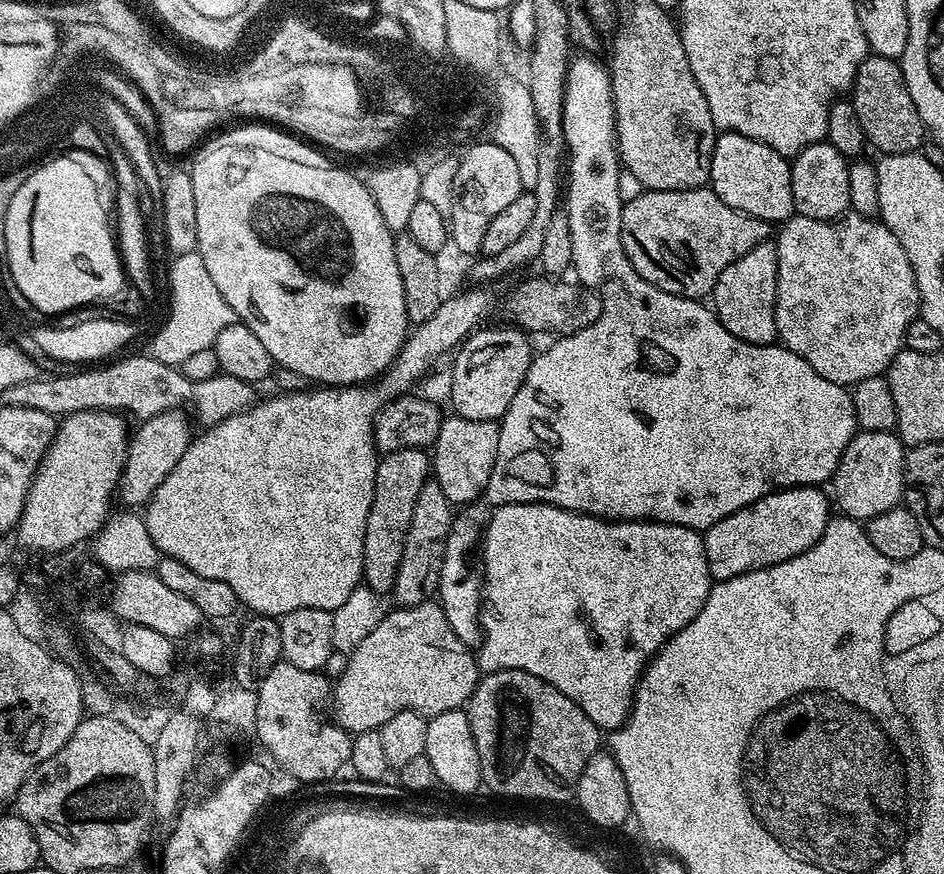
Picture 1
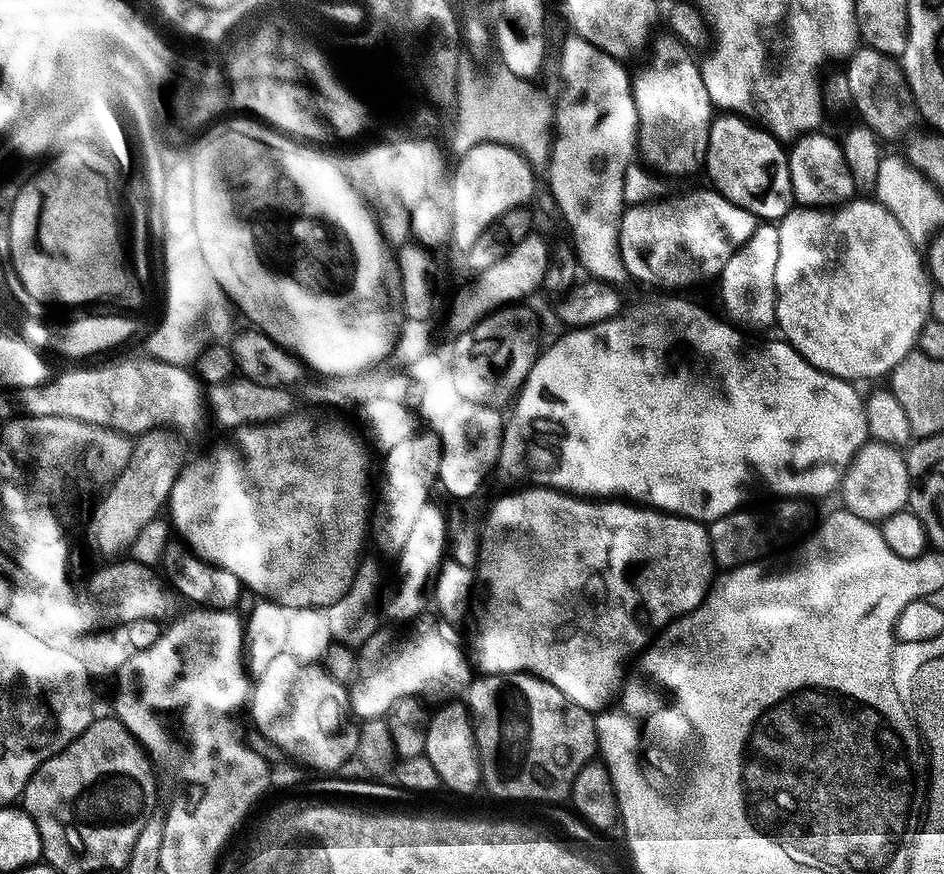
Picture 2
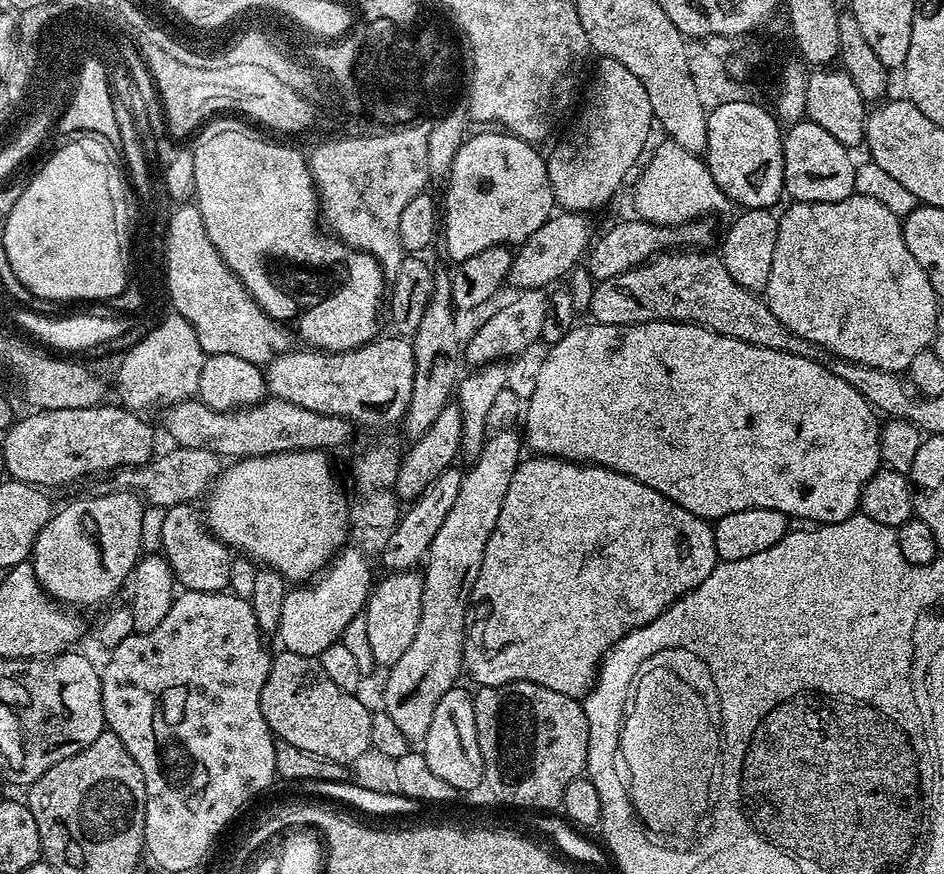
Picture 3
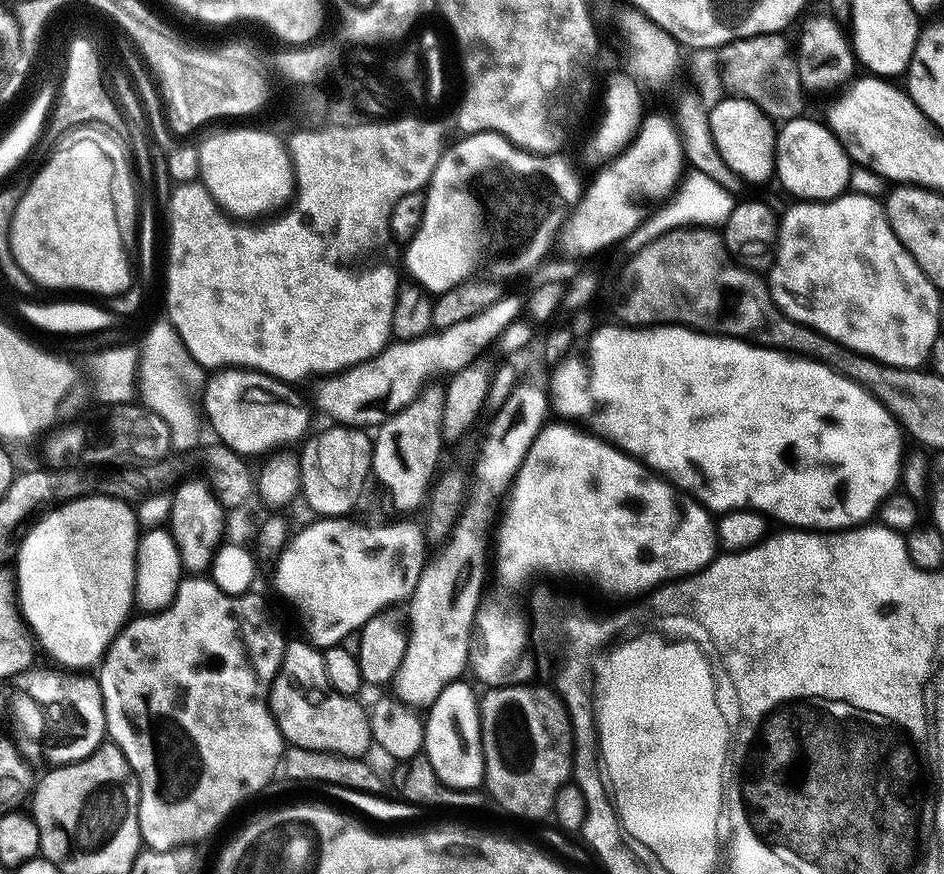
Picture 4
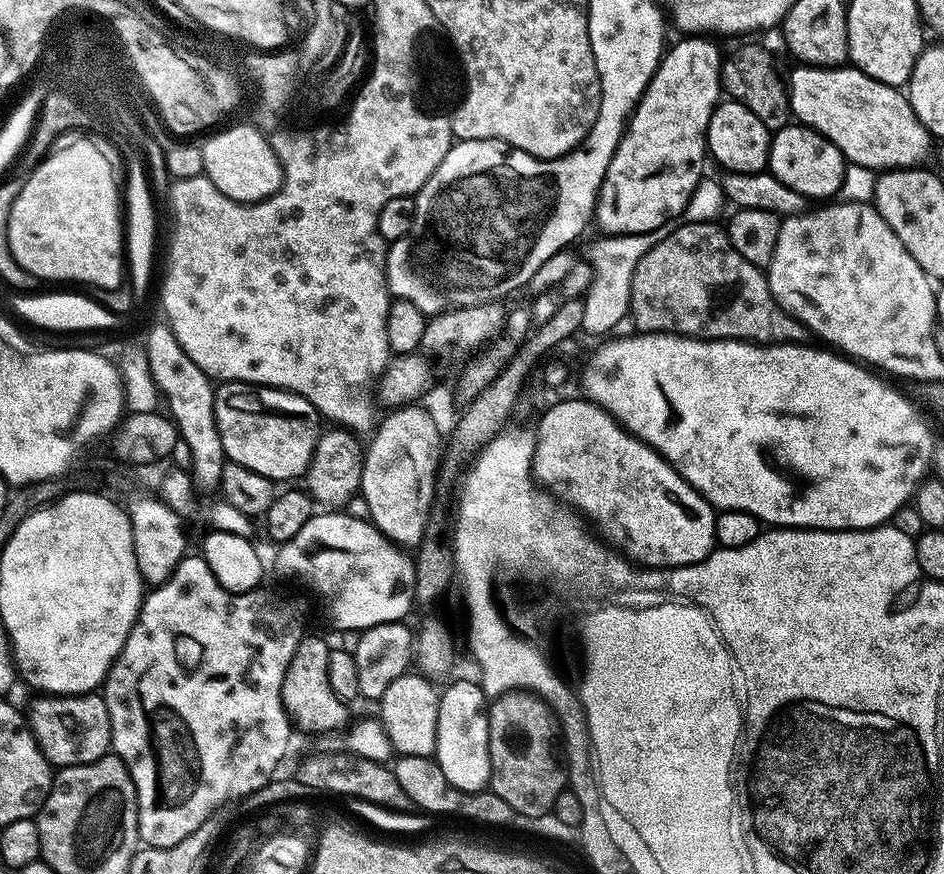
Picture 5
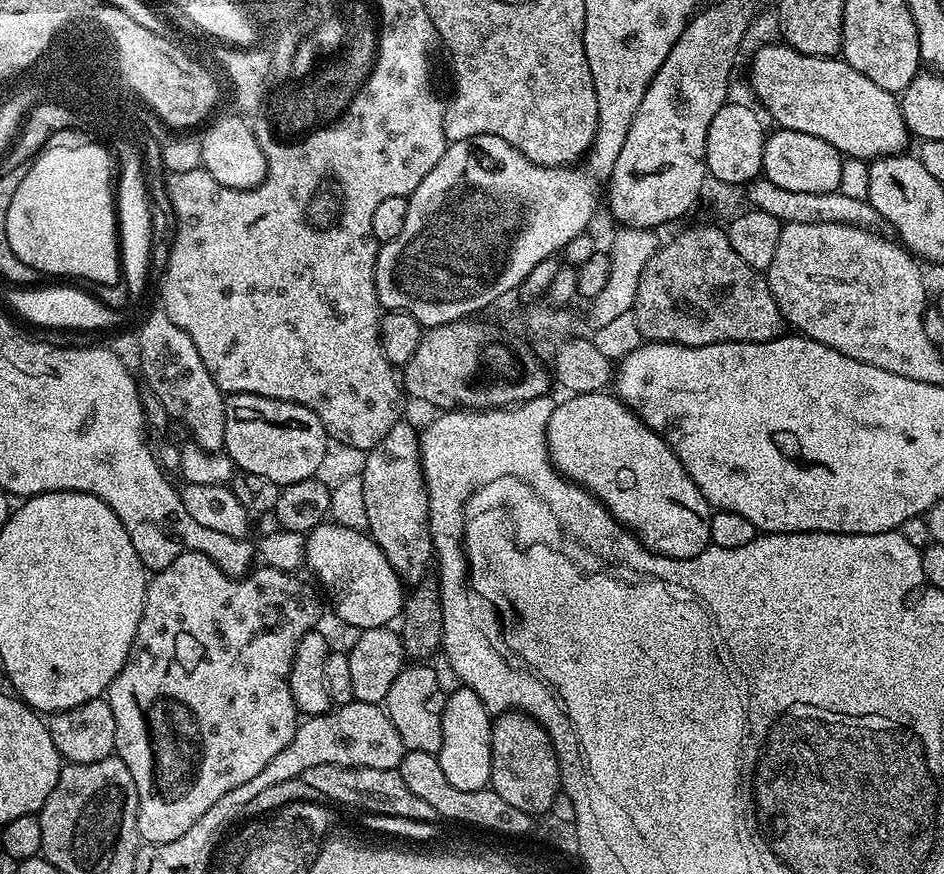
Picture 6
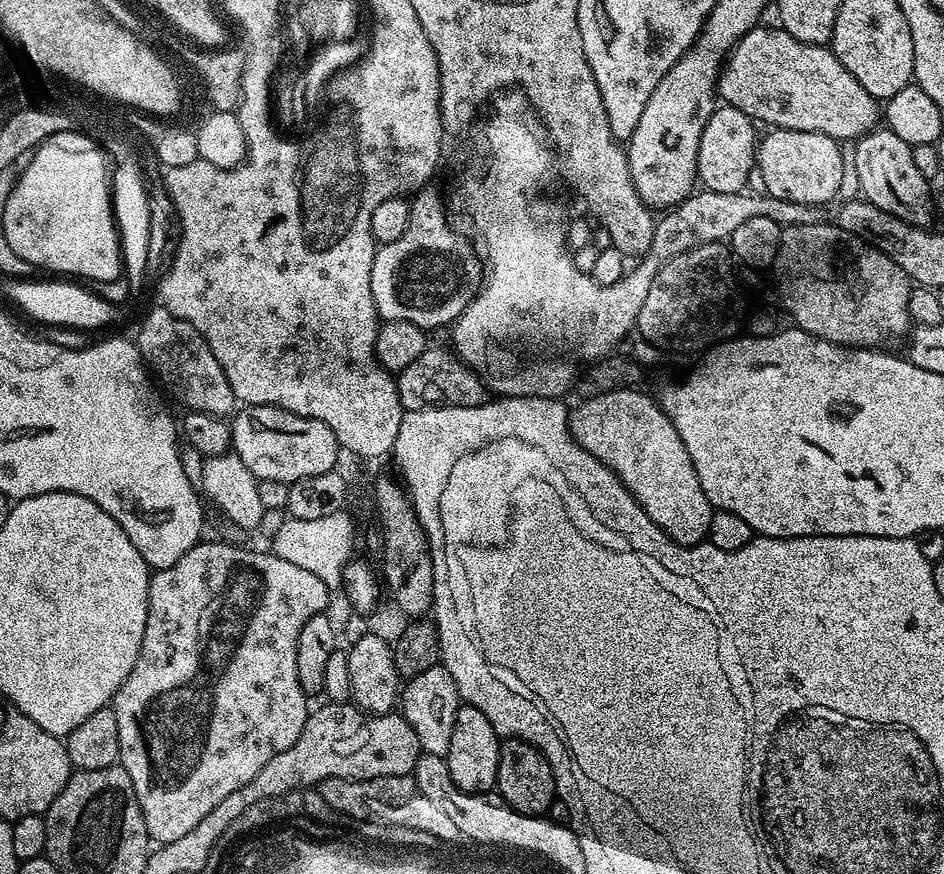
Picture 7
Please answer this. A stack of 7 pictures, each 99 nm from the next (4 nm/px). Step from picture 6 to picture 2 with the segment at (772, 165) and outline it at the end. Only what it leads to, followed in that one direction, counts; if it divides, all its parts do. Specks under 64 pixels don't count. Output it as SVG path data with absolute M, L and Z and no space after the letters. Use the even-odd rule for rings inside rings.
M817 130L800 137L788 152L792 194L795 203L800 206L831 208L847 204L857 191L854 178L850 178L850 166L846 166L844 151L835 139L832 141L822 133L823 131Z

